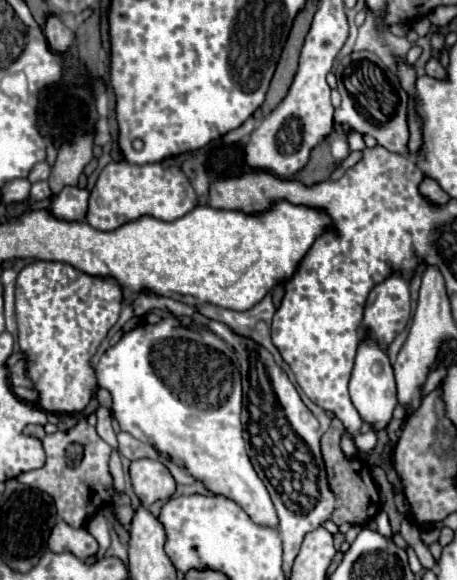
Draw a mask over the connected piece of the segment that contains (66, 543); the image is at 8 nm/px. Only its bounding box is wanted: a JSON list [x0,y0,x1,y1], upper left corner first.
[48,520,98,560]

